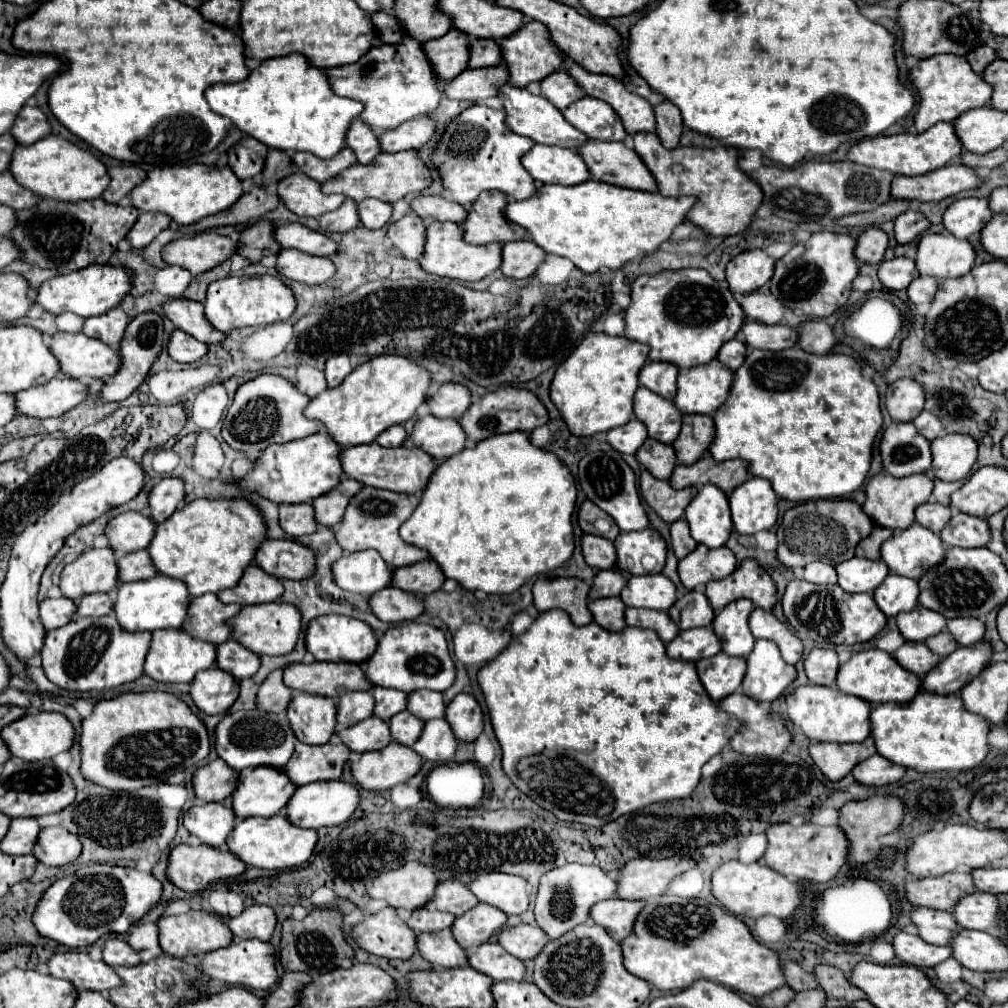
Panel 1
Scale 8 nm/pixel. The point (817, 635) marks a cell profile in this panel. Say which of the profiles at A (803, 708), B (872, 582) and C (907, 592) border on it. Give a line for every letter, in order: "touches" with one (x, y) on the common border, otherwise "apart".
A: apart
B: touches (851, 592)
C: touches (877, 606)

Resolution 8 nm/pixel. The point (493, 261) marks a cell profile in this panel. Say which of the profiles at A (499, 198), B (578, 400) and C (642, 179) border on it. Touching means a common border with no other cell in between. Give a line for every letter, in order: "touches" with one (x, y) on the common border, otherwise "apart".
A: touches (476, 244)
B: apart
C: apart

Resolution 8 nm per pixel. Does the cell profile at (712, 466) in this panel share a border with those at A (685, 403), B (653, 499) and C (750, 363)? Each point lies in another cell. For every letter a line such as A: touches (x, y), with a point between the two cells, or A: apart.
A: apart
B: touches (681, 488)
C: touches (730, 459)

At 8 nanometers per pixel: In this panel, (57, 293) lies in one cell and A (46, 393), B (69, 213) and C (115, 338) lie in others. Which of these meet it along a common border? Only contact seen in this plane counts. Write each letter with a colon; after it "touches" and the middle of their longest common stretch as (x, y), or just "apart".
A: apart
B: touches (83, 268)
C: touches (103, 312)

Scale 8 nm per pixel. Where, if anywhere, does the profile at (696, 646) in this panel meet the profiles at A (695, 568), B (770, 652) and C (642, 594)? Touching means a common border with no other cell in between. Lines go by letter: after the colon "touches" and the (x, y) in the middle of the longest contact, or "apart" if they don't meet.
A: apart
B: apart
C: apart

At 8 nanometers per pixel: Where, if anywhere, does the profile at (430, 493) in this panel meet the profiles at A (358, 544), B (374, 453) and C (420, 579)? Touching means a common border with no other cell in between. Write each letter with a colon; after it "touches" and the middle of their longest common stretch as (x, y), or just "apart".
A: touches (404, 540)
B: touches (428, 477)
C: touches (438, 566)

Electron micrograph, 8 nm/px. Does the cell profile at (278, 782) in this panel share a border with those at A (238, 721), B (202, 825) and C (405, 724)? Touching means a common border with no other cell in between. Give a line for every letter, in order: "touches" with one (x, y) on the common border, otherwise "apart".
A: touches (261, 766)
B: touches (232, 811)
C: apart

